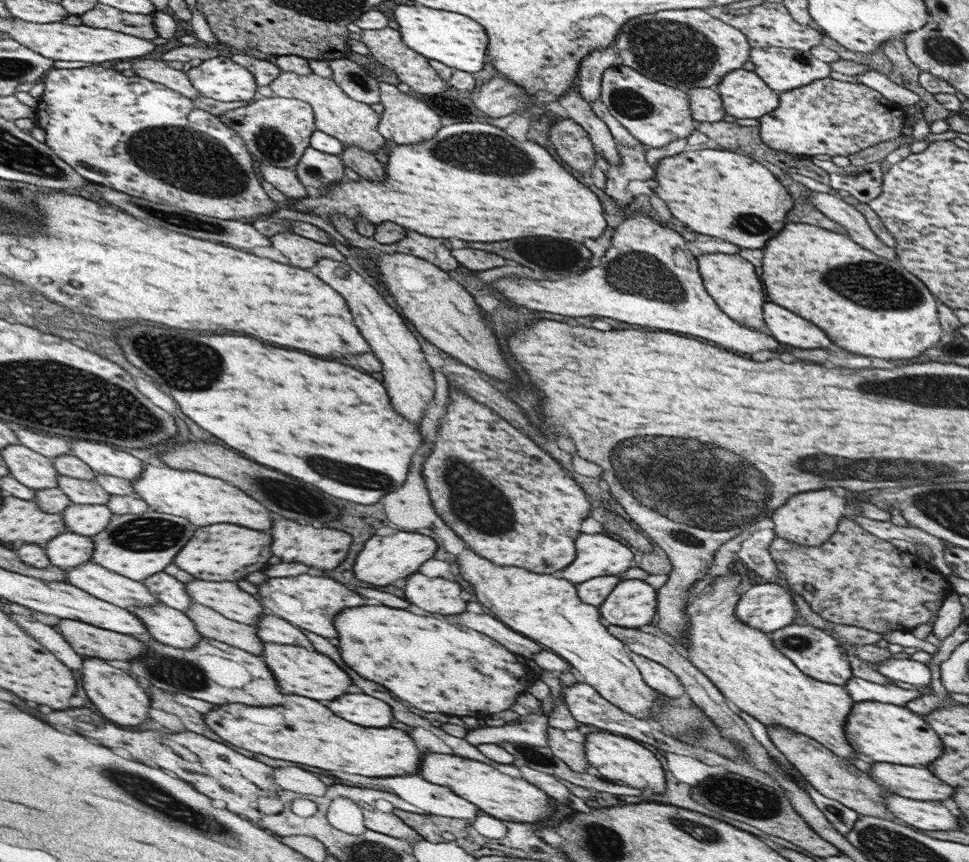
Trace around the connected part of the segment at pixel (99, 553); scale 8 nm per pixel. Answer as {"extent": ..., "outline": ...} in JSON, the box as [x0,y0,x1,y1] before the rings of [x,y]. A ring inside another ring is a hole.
{"extent":[91,511,198,582],"outline":[[[156,511],[115,515],[104,532],[92,537],[95,552],[91,561],[126,578],[143,582],[153,574],[162,573],[168,564],[174,562],[174,556],[183,550],[184,544],[192,538],[196,530],[198,526],[190,524],[186,518],[168,516]]]}

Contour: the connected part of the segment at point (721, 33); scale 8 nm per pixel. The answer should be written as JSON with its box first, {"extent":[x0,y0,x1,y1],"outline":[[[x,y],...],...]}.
{"extent":[615,8,751,93],"outline":[[[700,8],[661,10],[654,14],[642,14],[642,16],[631,18],[620,27],[620,32],[615,38],[615,45],[618,56],[622,58],[620,64],[685,93],[692,88],[716,87],[723,76],[743,68],[744,62],[750,58],[751,51],[747,36],[743,32],[722,22],[719,18],[712,17]]]}

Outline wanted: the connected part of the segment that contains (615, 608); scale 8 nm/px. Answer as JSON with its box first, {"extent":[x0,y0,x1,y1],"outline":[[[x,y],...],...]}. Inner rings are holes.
{"extent":[599,580,657,629],"outline":[[[621,580],[599,611],[610,624],[638,629],[656,620],[657,591],[644,580]]]}

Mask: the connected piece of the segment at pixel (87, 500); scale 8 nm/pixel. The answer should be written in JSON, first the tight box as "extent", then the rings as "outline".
{"extent":[59,474,110,505],"outline":[[[59,474],[59,489],[72,503],[106,505],[110,494],[95,480],[79,479]]]}

